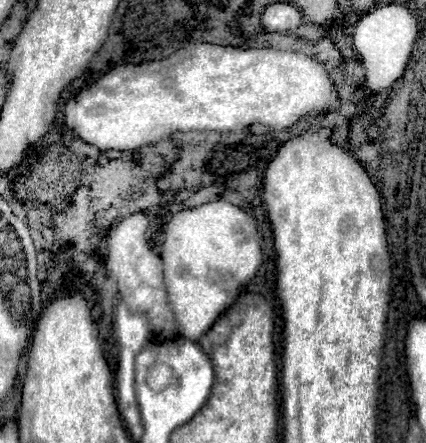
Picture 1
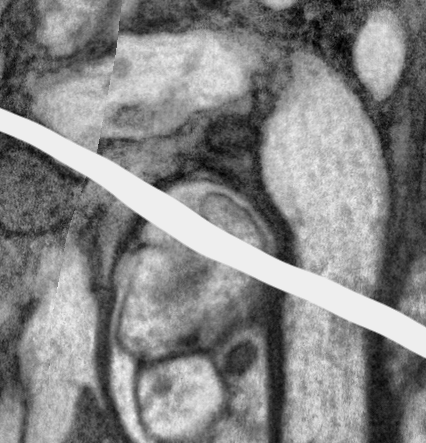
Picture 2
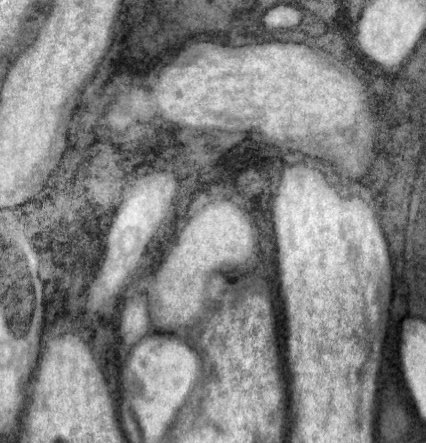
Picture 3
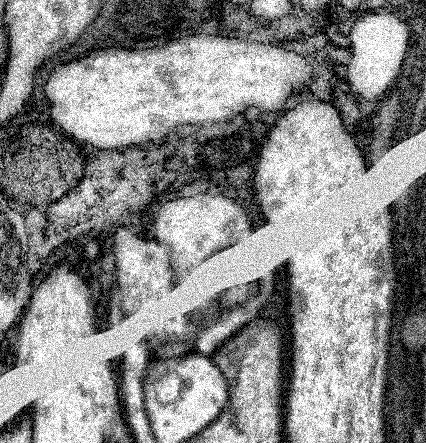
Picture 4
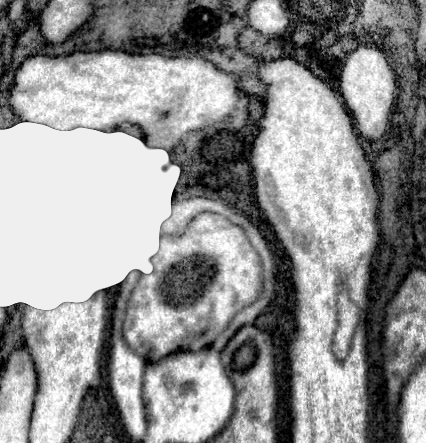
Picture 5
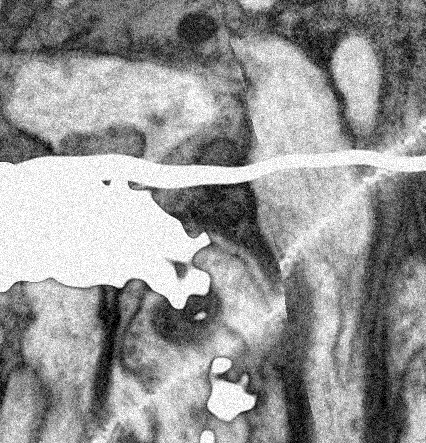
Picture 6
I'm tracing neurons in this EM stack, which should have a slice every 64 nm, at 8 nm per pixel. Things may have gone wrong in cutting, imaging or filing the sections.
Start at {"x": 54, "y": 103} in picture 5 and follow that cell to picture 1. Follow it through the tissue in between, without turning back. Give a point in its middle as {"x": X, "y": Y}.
{"x": 210, "y": 88}

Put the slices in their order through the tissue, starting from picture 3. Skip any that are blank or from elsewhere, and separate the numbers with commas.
3, 1, 4, 2, 5, 6

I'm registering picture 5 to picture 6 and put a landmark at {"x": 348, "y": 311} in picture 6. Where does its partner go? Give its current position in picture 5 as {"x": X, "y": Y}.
{"x": 345, "y": 311}

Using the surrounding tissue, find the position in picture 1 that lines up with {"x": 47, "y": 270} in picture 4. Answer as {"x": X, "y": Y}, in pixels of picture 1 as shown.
{"x": 52, "y": 279}

